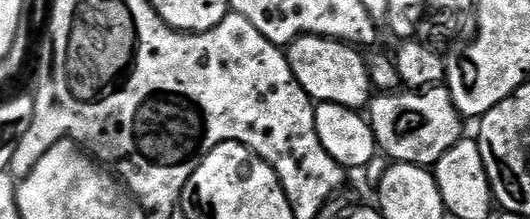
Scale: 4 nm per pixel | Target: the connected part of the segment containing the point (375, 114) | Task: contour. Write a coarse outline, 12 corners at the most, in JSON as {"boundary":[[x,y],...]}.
{"boundary":[[444,85],[373,94],[377,148],[435,168],[465,134]]}

